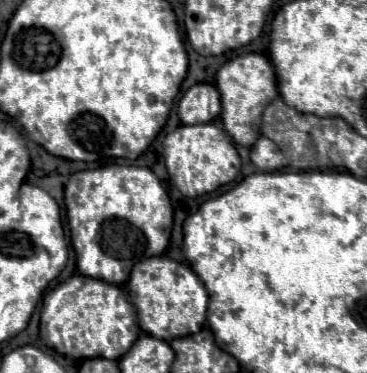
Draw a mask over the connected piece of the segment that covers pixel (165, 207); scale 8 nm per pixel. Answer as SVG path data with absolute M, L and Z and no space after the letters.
M113 163L101 169L73 173L69 177L69 183L65 185L65 207L71 229L71 243L77 255L77 269L85 277L123 285L125 279L129 279L129 271L135 263L153 255L163 255L163 251L167 249L173 227L173 207L165 187L149 167Z

